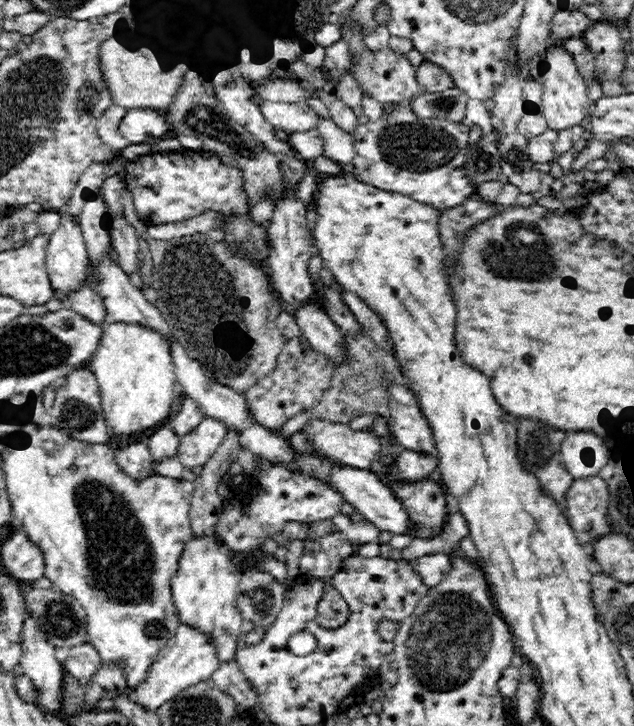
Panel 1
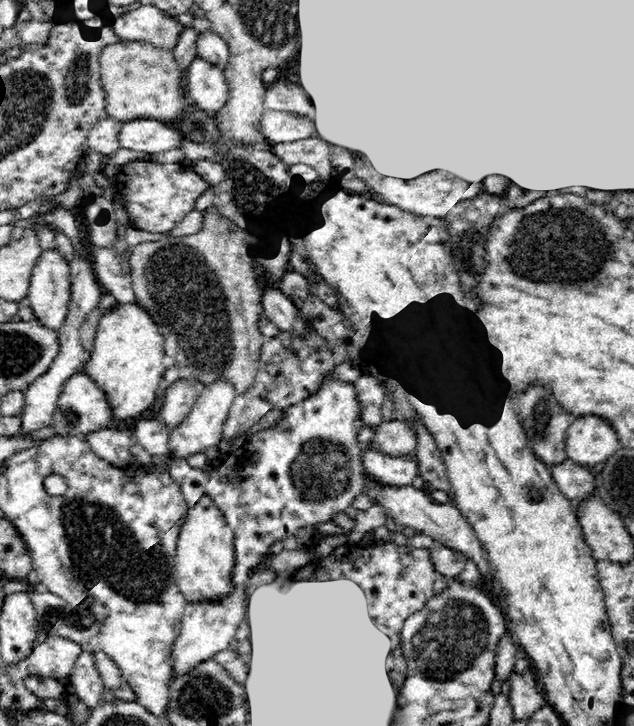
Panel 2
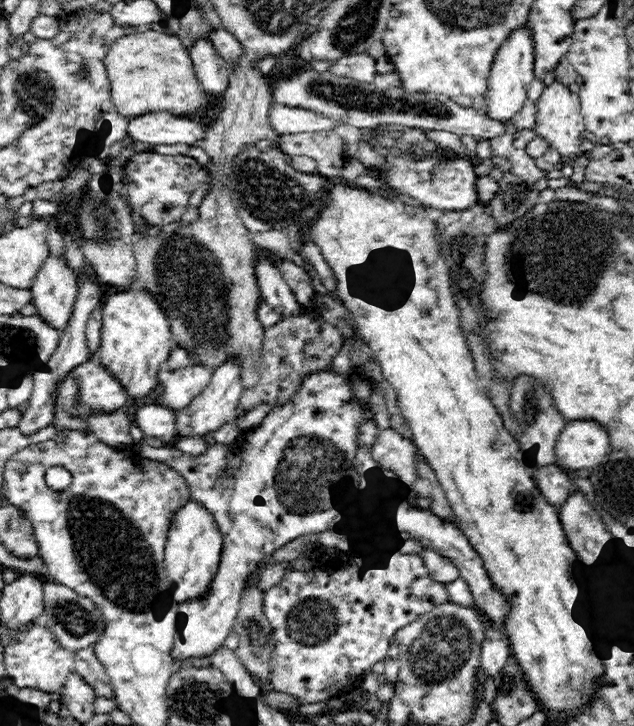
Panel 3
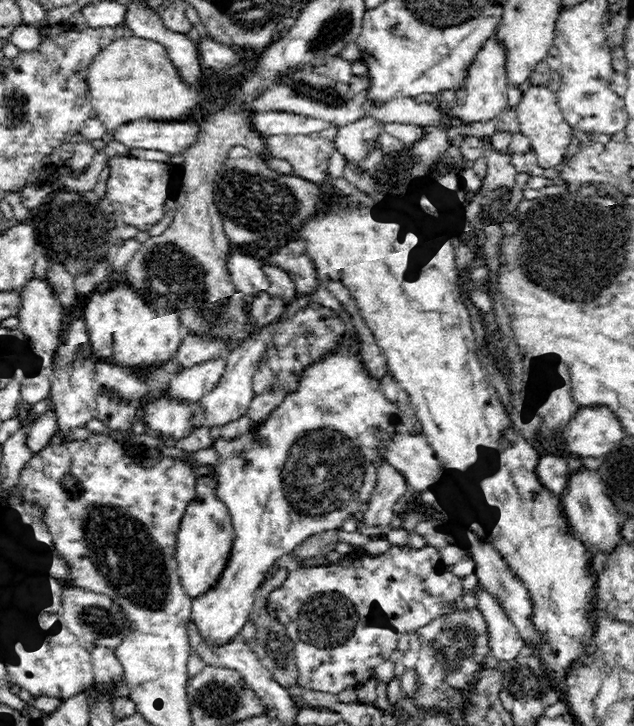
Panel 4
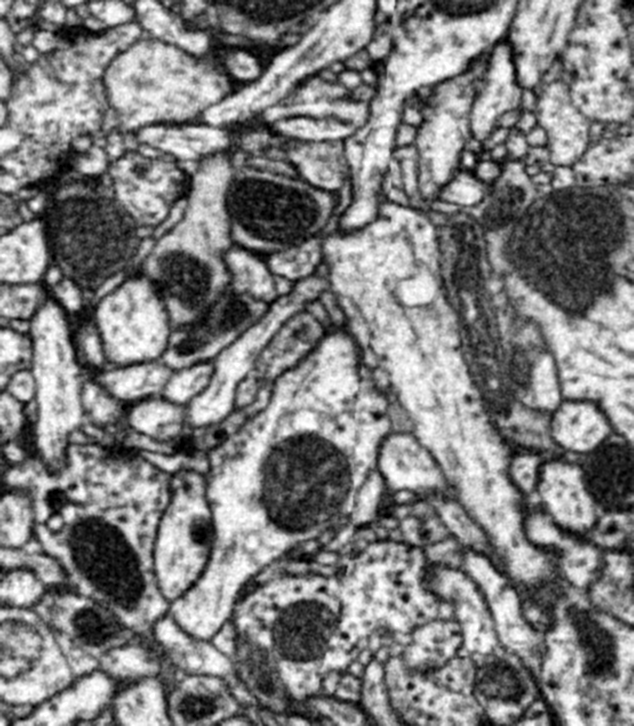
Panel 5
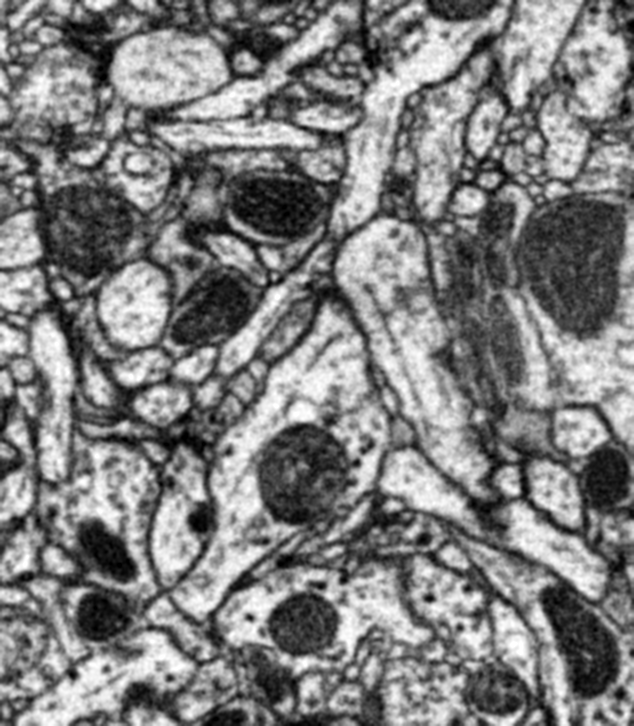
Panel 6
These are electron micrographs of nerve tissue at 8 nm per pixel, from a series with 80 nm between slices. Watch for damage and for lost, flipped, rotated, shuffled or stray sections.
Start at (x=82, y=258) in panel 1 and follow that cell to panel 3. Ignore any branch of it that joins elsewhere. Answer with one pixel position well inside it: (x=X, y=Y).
(x=54, y=293)

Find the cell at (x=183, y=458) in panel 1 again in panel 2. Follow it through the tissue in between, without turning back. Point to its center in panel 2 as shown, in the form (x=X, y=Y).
(x=204, y=428)

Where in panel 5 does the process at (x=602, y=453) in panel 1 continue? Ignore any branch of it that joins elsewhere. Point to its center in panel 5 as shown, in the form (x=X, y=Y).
(x=579, y=426)

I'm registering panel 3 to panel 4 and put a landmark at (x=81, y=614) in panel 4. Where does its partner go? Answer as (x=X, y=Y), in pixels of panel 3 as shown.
(x=64, y=611)

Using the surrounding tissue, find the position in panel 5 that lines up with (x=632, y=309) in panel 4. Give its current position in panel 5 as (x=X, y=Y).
(x=622, y=309)

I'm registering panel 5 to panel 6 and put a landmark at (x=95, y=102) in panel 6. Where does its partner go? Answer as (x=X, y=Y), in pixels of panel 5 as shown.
(x=94, y=111)

